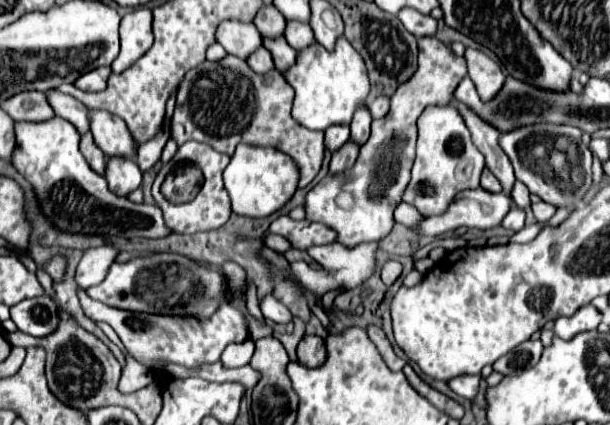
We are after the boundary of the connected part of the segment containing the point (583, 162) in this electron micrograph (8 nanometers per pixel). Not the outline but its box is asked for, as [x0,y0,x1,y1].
[500,125,592,211]

